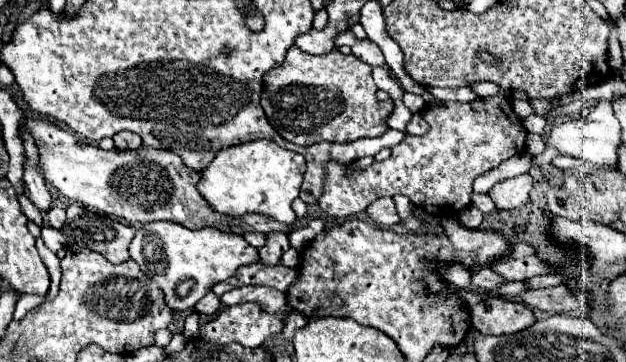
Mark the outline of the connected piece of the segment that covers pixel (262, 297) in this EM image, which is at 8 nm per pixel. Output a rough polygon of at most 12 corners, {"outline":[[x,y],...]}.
{"outline":[[266,286],[234,288],[224,306],[256,302],[272,316],[286,320],[286,294]]}

